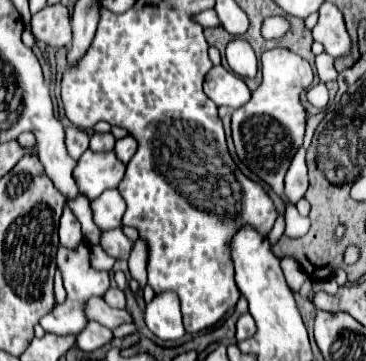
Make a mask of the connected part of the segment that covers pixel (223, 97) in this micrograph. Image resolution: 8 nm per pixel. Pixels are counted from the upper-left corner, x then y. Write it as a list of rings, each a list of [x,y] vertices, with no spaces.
[[[213,66],[205,78],[205,94],[217,106],[229,106],[237,110],[249,102],[251,90],[247,88],[245,80],[235,72],[225,70],[223,66]]]

